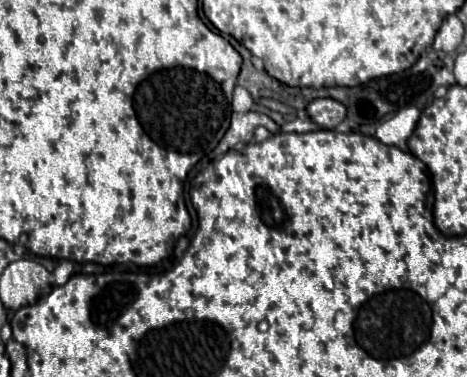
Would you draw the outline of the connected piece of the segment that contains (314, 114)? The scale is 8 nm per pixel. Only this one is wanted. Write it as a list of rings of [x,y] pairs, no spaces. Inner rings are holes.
[[[314,99],[306,105],[306,113],[312,123],[316,123],[322,129],[334,129],[344,121],[346,107],[334,99]]]

